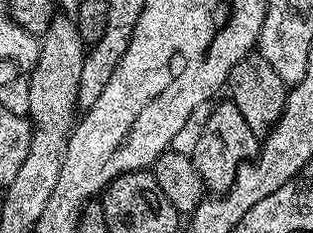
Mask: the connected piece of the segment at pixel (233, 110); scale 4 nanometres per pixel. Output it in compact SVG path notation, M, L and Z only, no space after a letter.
M230 101L218 103L210 108L211 116L205 121L202 120L199 140L191 154L204 188L211 193L228 191L235 180L235 170L242 163L254 159L261 146L260 136L253 129L249 129L249 121L241 117L241 109L237 109L237 105Z

